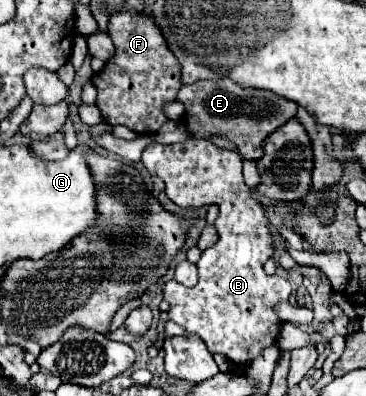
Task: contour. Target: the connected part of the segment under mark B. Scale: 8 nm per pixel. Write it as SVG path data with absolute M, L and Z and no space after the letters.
M189 138L179 144L147 146L141 162L145 164L145 168L149 170L151 176L159 176L165 182L165 194L177 206L187 208L191 204L217 204L221 210L219 218L215 220L219 240L213 246L209 246L207 250L203 250L201 258L197 262L197 268L199 268L197 286L187 288L183 284L177 284L175 280L165 282L163 298L171 306L167 312L169 320L179 324L185 330L185 334L199 336L211 354L223 354L231 364L241 366L241 368L249 366L265 348L275 344L279 330L281 330L281 318L277 316L275 304L289 300L291 284L289 284L289 280L283 280L279 276L267 276L263 272L263 264L273 256L271 234L267 228L269 220L265 218L261 202L249 194L249 186L243 182L241 156L235 152L217 148L209 140Z

